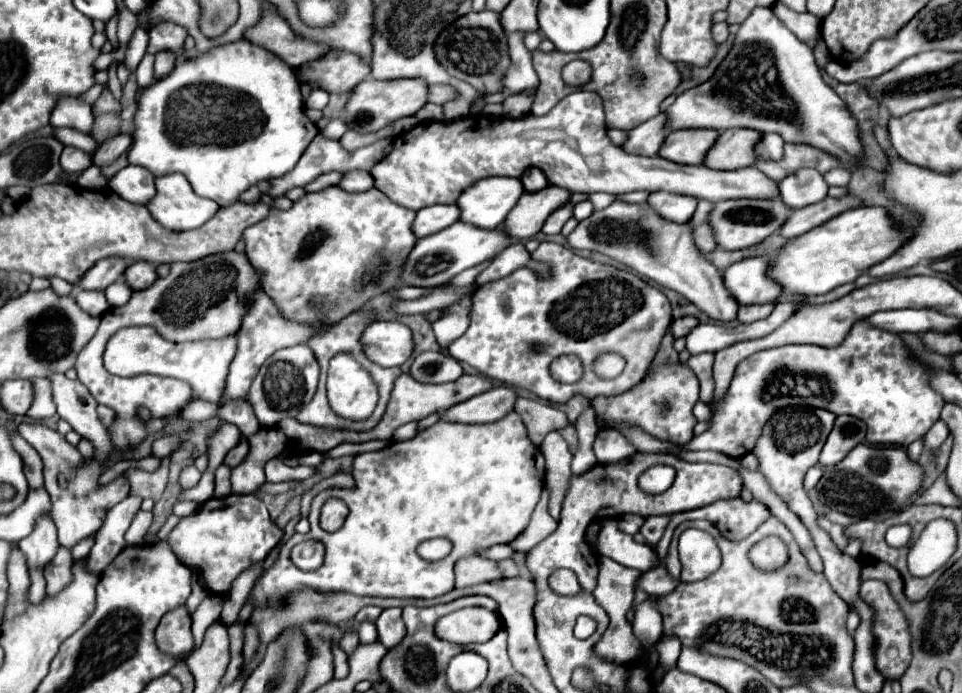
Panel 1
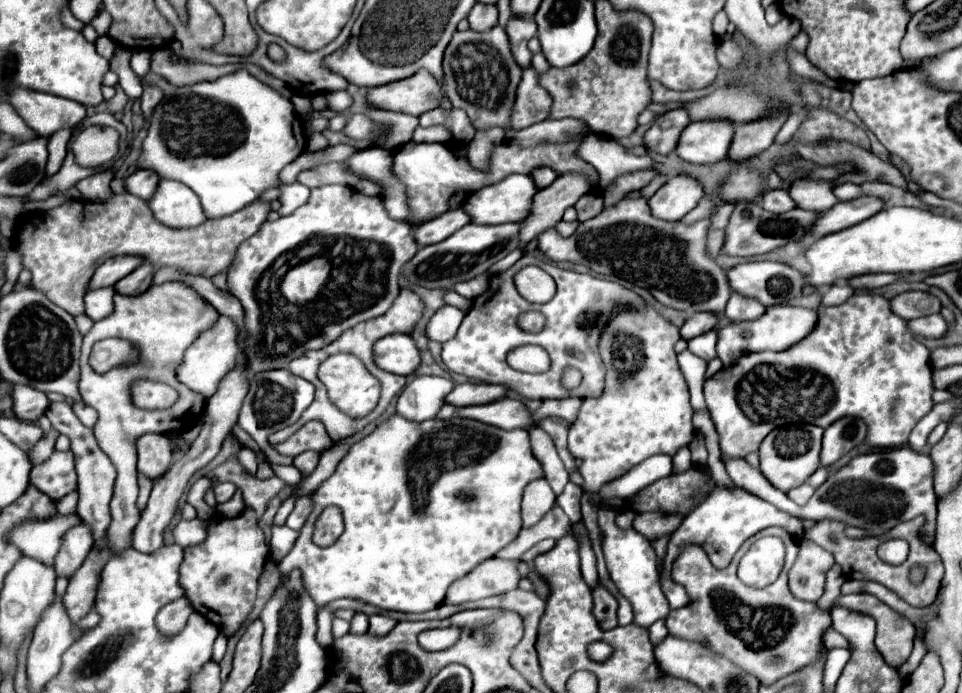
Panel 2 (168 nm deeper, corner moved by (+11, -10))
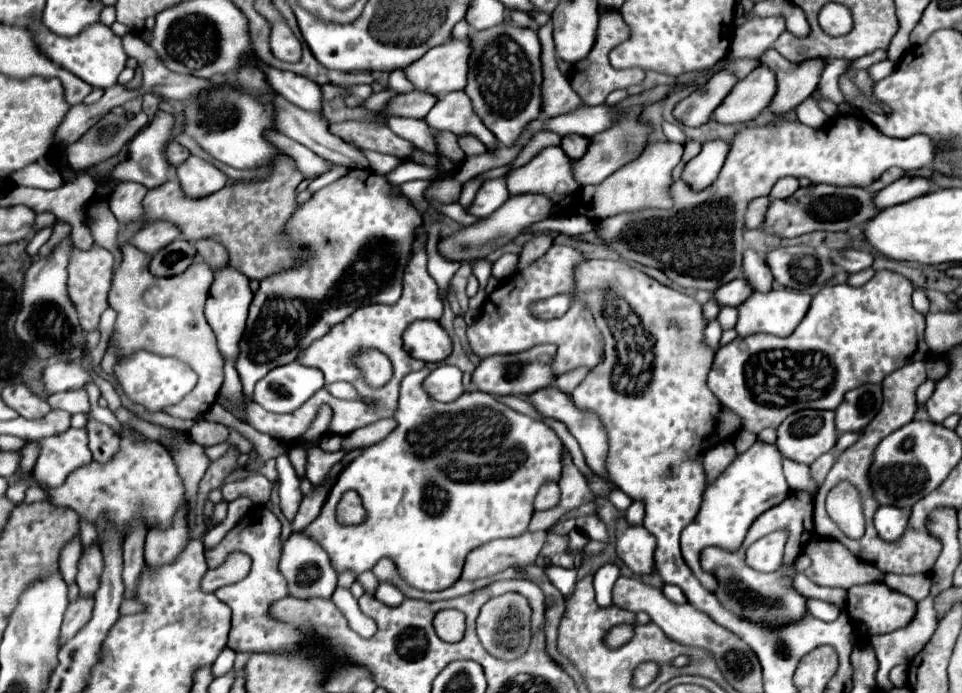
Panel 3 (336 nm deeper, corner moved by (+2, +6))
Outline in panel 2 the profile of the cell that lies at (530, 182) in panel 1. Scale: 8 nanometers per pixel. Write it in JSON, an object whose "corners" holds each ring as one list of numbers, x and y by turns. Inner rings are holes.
{"corners":[[536,168,530,172,530,176,534,178,536,188,546,188,548,184,552,184,556,180,556,174,550,168]]}

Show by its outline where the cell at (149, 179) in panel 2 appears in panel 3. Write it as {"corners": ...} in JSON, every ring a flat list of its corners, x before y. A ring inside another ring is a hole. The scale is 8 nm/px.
{"corners":[[171,142,169,148,167,148,167,156,169,156,169,162,171,162,173,166,179,166,183,160,189,158,189,154,191,154,191,152,189,152,185,146,177,144,177,142]]}

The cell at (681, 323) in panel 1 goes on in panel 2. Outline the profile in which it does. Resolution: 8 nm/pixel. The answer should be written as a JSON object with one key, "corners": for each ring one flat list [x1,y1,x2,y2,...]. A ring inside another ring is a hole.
{"corners":[[708,312,694,314,694,316,690,316,690,318,682,324,682,328,680,328,680,338,692,340,692,338,696,338,696,336,712,330,712,328,718,324,718,320,720,320,718,316,708,316]]}

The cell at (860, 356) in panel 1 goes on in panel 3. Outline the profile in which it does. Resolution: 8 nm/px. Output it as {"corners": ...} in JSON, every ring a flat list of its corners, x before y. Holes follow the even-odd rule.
{"corners":[[891,270,877,272,865,286,827,284,813,296,809,312,791,336,747,336,721,346,709,372,709,388,727,408,743,418,745,430,753,434,759,434,763,428,777,428,789,414,803,408,835,410,845,392,867,382,883,382,889,372,905,366,911,358,925,358,923,350,929,350,923,340,925,316,911,306,911,294,913,284]]}

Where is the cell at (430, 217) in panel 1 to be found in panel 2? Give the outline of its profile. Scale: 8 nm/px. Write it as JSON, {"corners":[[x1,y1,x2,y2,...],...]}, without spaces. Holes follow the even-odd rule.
{"corners":[[458,208,456,212,444,212,444,216,436,216,436,220,428,220,414,228,414,240,418,246,436,244,440,240,446,240,450,234,460,230,464,224,470,222,470,216]]}

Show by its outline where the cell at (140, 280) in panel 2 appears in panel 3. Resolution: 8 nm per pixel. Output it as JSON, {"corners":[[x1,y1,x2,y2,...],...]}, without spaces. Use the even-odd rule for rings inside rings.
{"corners":[[175,240,153,256,149,268,155,272,155,276,177,276,195,262,195,254,197,250,193,242]]}

